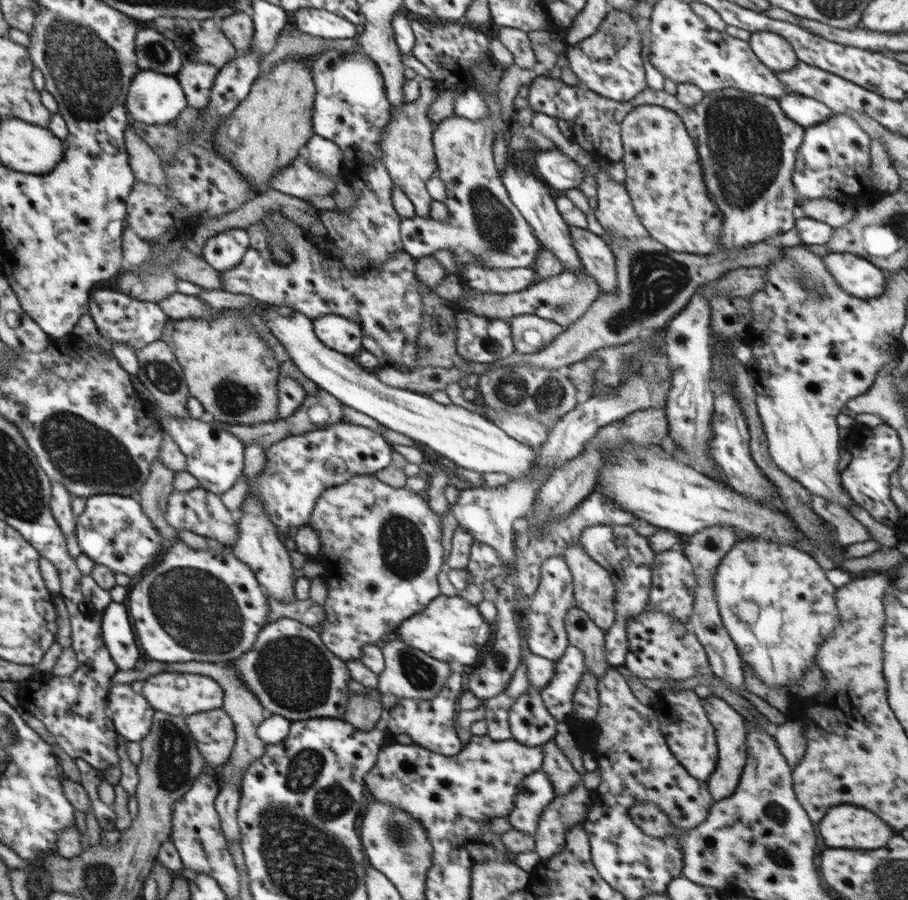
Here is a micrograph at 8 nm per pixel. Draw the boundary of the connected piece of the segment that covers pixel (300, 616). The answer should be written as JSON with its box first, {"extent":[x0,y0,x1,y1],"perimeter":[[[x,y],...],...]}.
{"extent":[265,594,326,628],"perimeter":[[[266,594],[268,598],[268,615],[266,615],[265,624],[276,622],[279,618],[292,618],[298,620],[305,626],[317,628],[326,619],[326,610],[324,604],[318,604],[311,599],[292,601],[280,601]]]}

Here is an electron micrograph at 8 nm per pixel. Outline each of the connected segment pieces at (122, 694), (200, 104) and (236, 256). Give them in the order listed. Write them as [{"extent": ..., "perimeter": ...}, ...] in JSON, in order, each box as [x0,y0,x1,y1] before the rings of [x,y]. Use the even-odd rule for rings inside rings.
[{"extent":[108,684,156,742],"perimeter":[[[129,684],[109,688],[108,714],[112,716],[117,732],[127,741],[140,742],[149,735],[156,710],[143,693],[135,692]]]},{"extent":[176,61,220,110],"perimeter":[[[184,61],[176,78],[184,88],[188,106],[201,110],[210,102],[220,69],[208,63]]]},{"extent":[202,228,250,272],"perimeter":[[[228,228],[214,233],[202,248],[203,259],[218,272],[228,272],[240,264],[250,246],[248,233],[242,228]]]}]

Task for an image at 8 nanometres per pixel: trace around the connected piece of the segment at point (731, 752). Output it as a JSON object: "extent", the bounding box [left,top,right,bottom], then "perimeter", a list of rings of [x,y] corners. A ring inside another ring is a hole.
{"extent":[704,696,748,801],"perimeter":[[[712,696],[711,699],[705,700],[704,709],[706,709],[706,715],[708,715],[714,727],[719,754],[718,762],[714,771],[710,774],[707,785],[713,800],[718,801],[732,795],[736,791],[736,787],[738,787],[740,777],[748,760],[748,751],[746,751],[746,748],[748,748],[748,745],[746,745],[748,727],[746,727],[744,718],[740,716],[739,711],[730,706],[724,699]]]}

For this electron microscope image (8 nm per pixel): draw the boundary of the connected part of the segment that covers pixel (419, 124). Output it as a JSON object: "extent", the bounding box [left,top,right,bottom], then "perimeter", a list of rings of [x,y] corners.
{"extent":[381,78,438,219],"perimeter":[[[418,78],[420,98],[416,102],[404,104],[400,108],[391,107],[390,121],[382,131],[381,162],[386,166],[394,185],[412,201],[415,214],[430,219],[431,196],[427,191],[427,180],[435,176],[437,163],[433,150],[433,130],[435,123],[428,118],[428,107],[434,103],[437,96],[434,87],[438,86],[432,79]]]}

